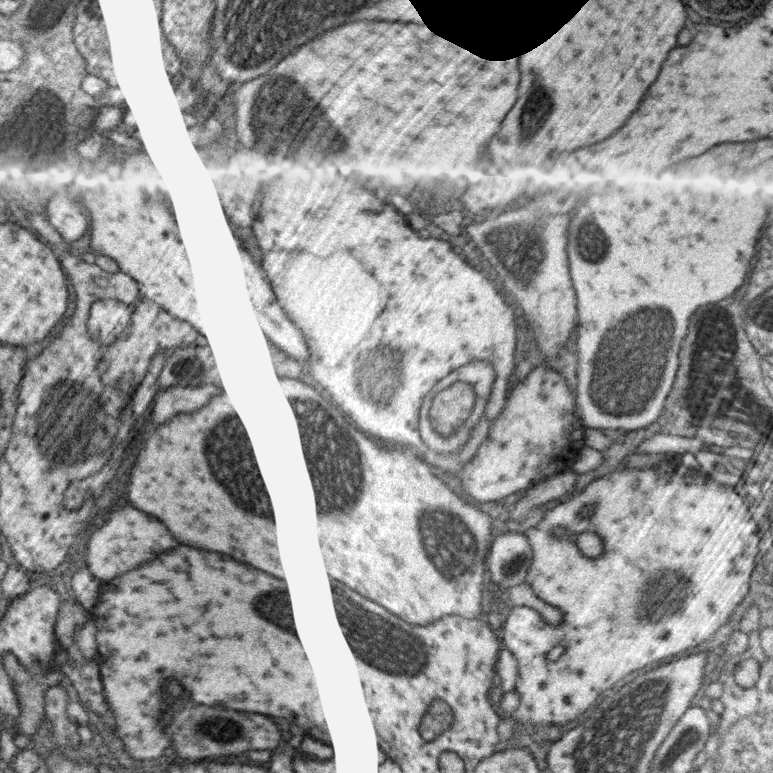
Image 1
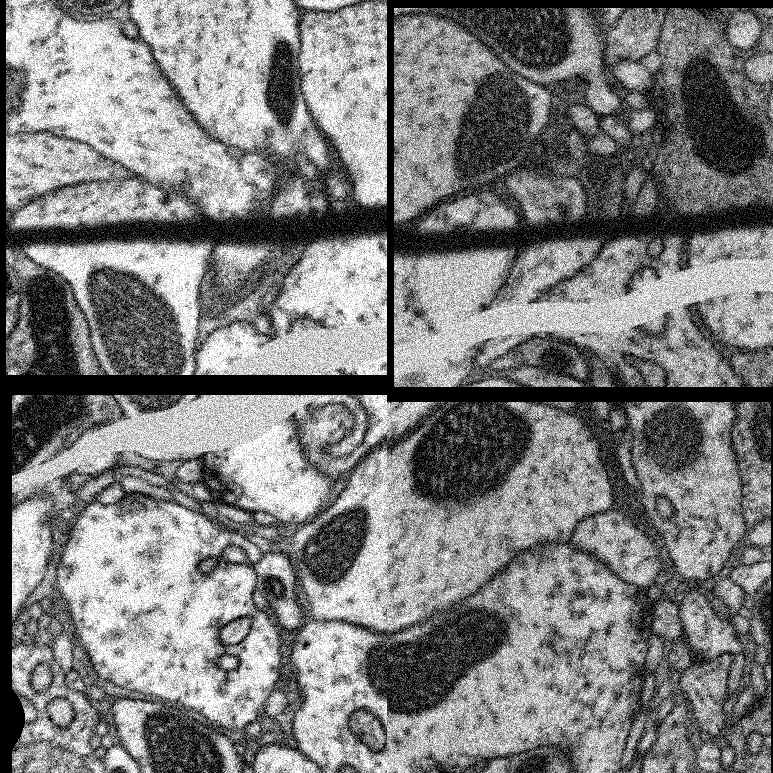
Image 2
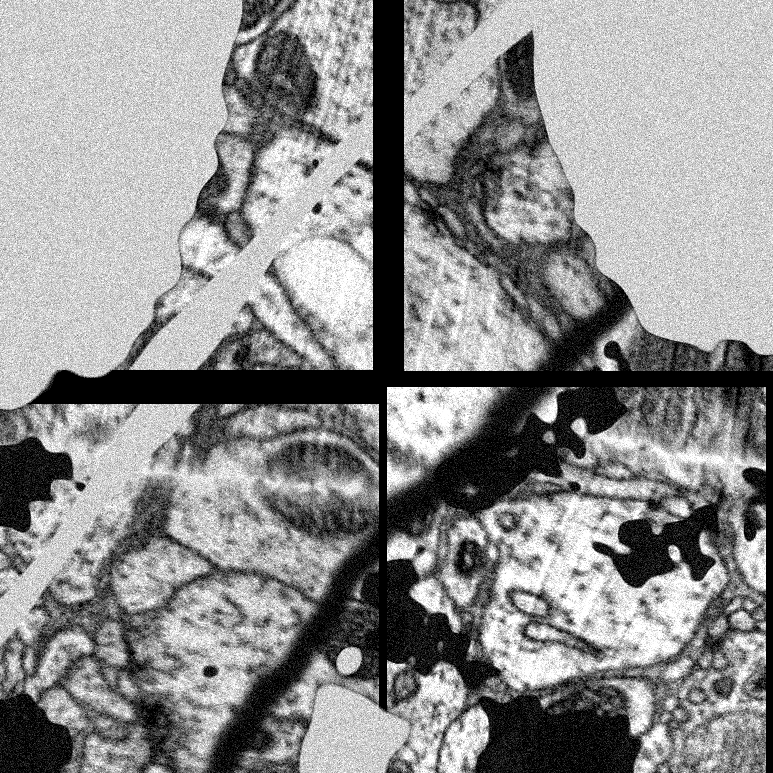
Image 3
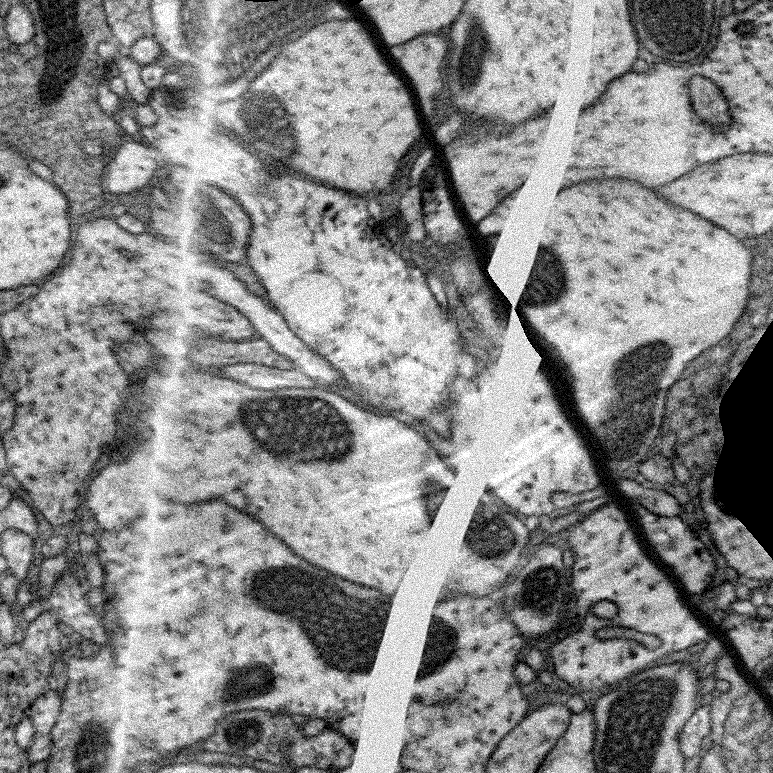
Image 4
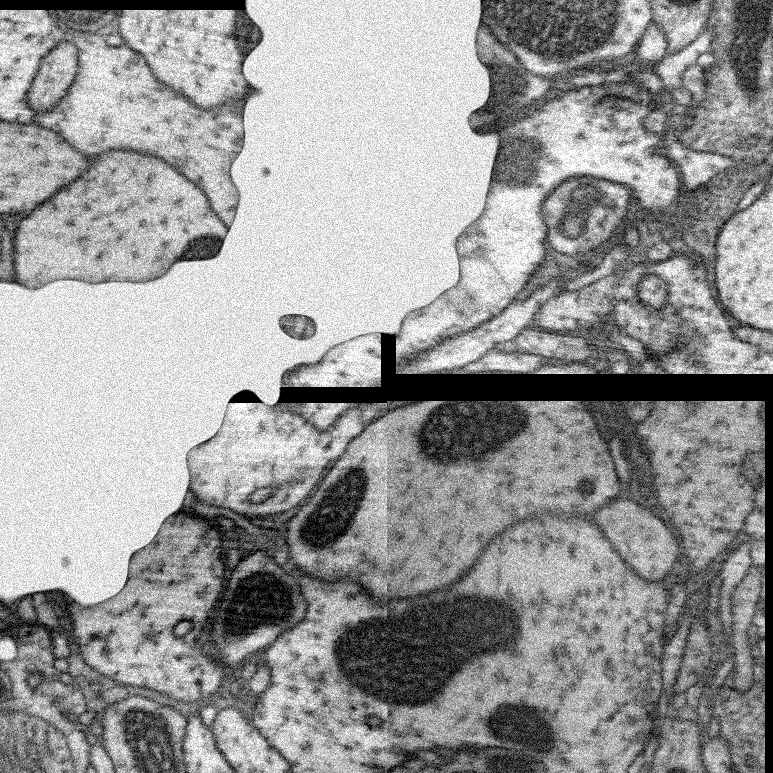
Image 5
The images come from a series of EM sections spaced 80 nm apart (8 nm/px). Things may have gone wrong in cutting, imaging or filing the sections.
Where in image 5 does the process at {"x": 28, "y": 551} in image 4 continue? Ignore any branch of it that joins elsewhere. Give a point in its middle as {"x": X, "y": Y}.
{"x": 747, "y": 596}

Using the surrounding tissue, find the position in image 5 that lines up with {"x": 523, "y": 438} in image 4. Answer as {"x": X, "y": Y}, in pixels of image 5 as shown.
{"x": 282, "y": 439}

